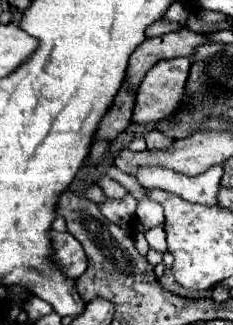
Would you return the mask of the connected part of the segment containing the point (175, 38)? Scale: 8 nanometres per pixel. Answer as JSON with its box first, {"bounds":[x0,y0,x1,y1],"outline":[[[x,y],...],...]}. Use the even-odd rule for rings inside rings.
{"bounds":[127,28,209,88],"outline":[[[181,28],[177,32],[169,32],[169,34],[163,34],[157,38],[147,38],[131,54],[129,70],[127,70],[129,84],[133,88],[137,88],[139,82],[143,80],[143,76],[147,74],[147,70],[155,62],[167,60],[167,58],[179,58],[179,56],[191,58],[195,54],[195,50],[207,42],[209,42],[207,34],[199,34],[199,32],[193,32],[189,28]]]}

